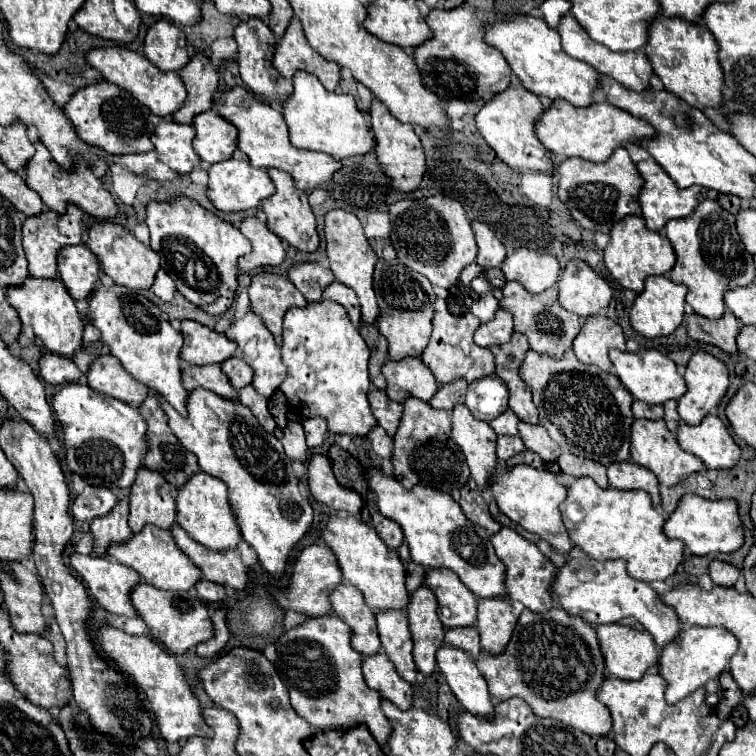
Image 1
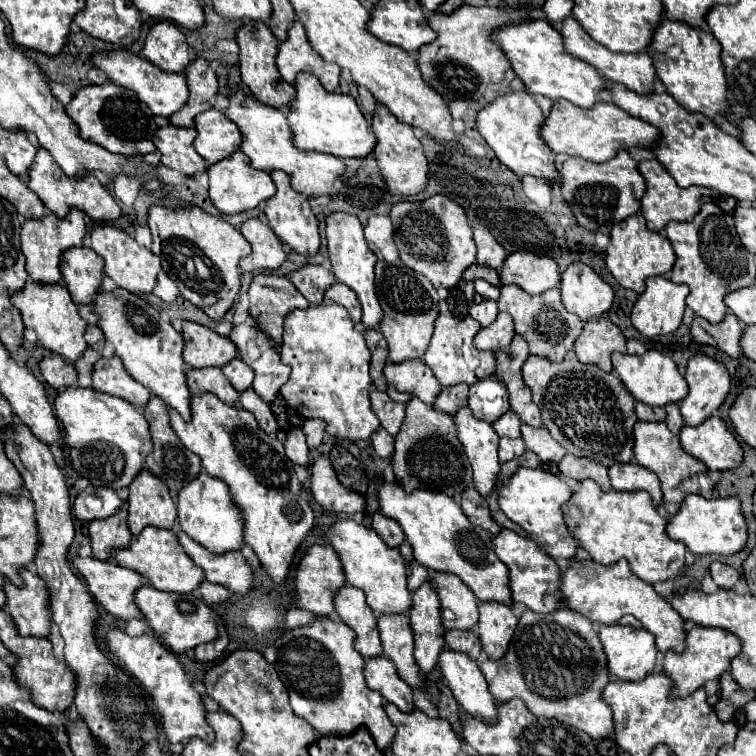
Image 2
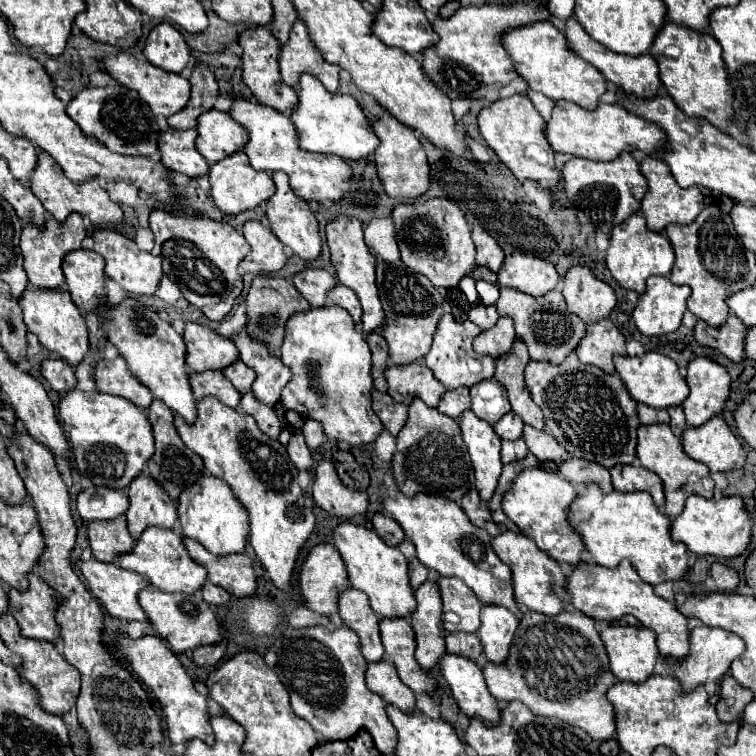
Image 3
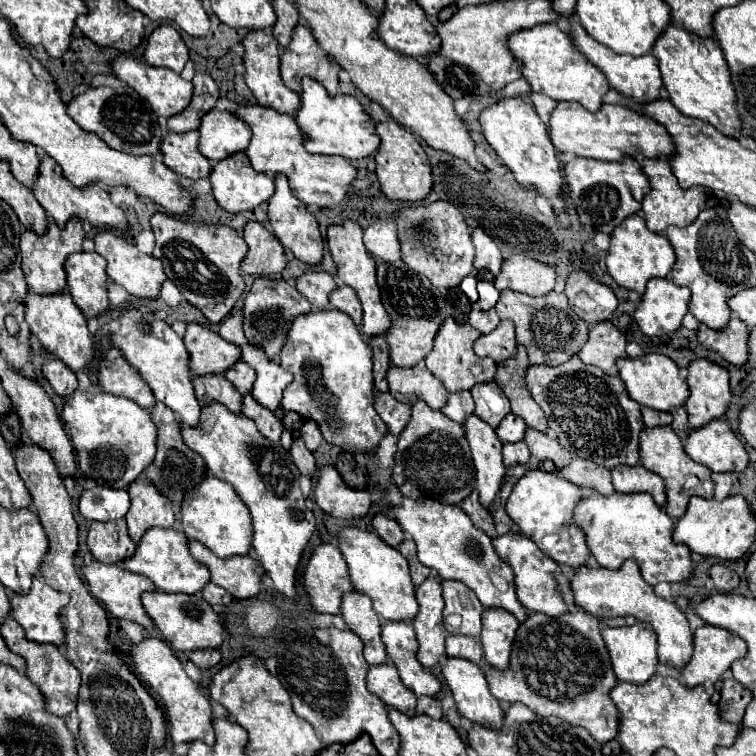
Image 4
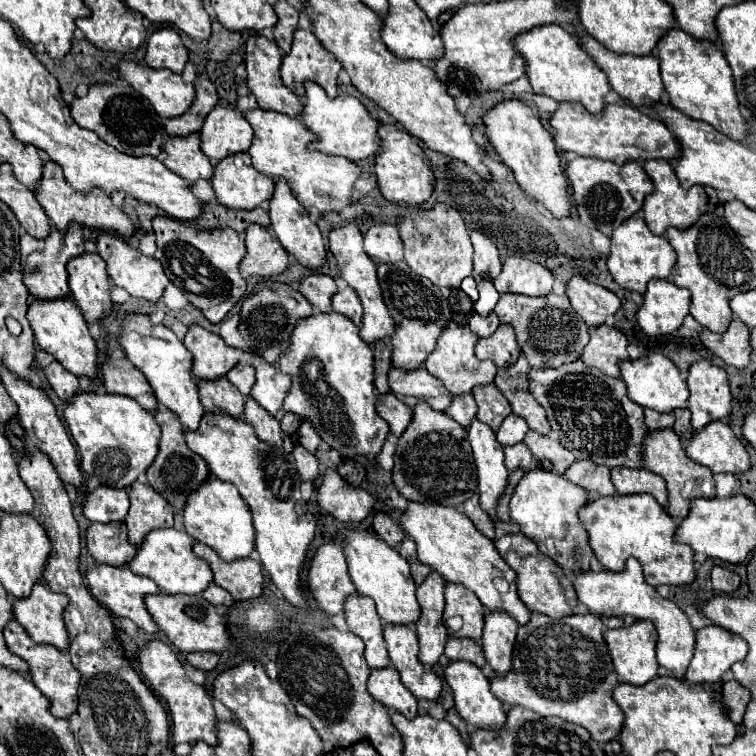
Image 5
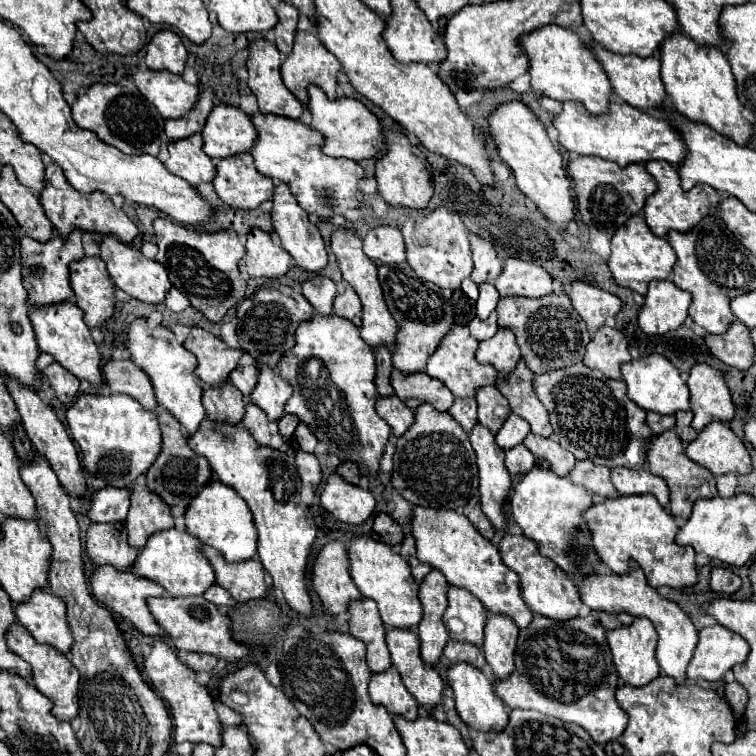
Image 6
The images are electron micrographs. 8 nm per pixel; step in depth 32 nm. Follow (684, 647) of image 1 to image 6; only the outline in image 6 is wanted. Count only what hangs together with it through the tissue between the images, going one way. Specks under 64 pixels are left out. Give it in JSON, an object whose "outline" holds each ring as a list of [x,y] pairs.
{"outline":[[[716,624],[698,632],[698,646],[688,664],[688,680],[718,682],[738,662],[744,662],[750,648],[736,632]]]}

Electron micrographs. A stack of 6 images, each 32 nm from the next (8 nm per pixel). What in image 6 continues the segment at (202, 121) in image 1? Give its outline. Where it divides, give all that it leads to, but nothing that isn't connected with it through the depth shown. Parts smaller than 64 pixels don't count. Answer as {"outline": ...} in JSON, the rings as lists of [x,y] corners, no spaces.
{"outline":[[[218,104],[210,114],[202,130],[204,152],[216,162],[240,152],[248,152],[256,140],[256,130],[248,114],[236,106]]]}

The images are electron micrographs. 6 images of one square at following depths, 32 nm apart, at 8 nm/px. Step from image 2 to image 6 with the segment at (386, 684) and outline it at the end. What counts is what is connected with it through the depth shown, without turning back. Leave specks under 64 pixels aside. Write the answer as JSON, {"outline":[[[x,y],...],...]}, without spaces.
{"outline":[[[390,666],[384,672],[372,674],[368,692],[374,704],[384,706],[390,714],[400,714],[406,720],[416,720],[418,716],[418,702],[414,696],[406,690],[406,686],[400,680],[400,674],[394,666]]]}

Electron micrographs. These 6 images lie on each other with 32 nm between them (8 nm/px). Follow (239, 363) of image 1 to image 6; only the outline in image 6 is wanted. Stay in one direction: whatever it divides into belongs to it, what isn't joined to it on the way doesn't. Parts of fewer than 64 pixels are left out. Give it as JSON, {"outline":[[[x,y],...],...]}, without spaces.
{"outline":[[[254,364],[250,366],[238,366],[236,370],[232,370],[230,382],[244,394],[248,396],[252,392],[252,388],[256,386],[256,376],[258,376],[258,368]]]}

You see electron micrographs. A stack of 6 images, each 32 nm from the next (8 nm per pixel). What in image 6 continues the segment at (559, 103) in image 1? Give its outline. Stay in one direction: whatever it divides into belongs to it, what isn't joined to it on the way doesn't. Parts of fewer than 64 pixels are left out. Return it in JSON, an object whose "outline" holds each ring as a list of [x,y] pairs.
{"outline":[[[564,102],[562,112],[552,124],[558,130],[558,144],[568,152],[576,152],[580,156],[600,156],[616,162],[618,166],[628,166],[632,162],[646,164],[656,158],[676,166],[686,156],[684,142],[670,128],[668,120],[654,118],[630,104],[612,104],[610,112],[596,116],[590,114],[580,102]]]}

